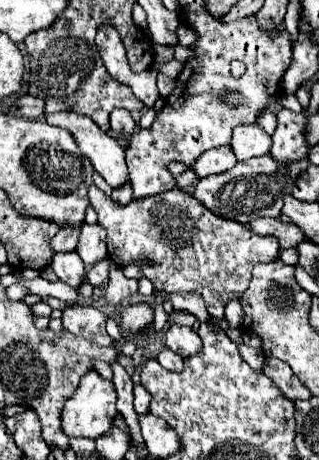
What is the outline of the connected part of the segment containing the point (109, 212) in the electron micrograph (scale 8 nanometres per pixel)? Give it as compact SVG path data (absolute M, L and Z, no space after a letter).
M93 185L89 187L89 201L99 215L99 225L107 231L109 257L117 261L119 267L141 263L145 259L155 261L155 265L141 263L143 275L155 289L167 293L201 293L209 315L217 321L223 319L225 305L231 299L241 299L249 287L253 267L279 257L277 239L271 235L255 235L247 225L213 215L197 203L193 195L177 187L161 195L131 201L127 207L119 207Z

